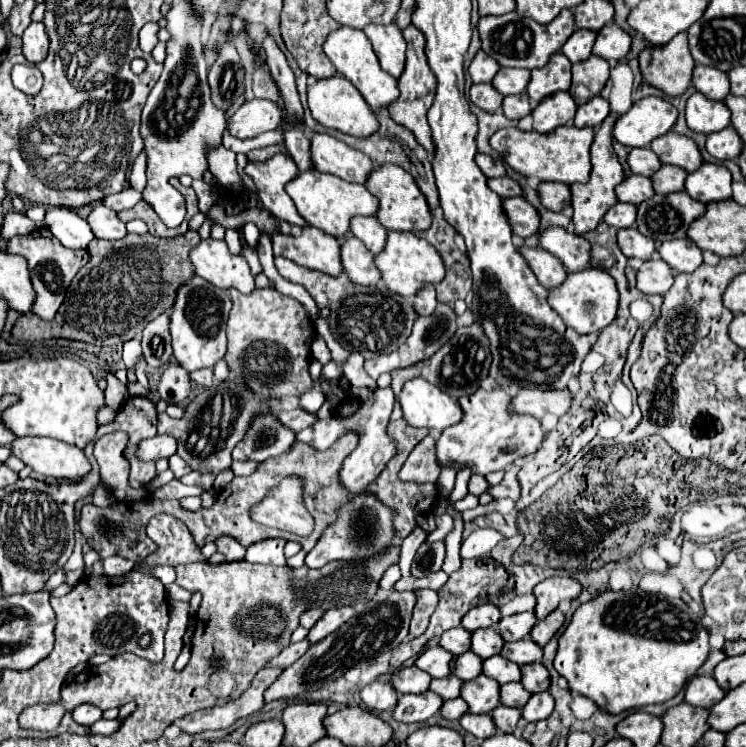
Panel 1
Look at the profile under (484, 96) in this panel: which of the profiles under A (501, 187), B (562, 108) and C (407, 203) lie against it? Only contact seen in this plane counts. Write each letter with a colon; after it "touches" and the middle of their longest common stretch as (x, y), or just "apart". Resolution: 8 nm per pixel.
A: apart
B: apart
C: apart

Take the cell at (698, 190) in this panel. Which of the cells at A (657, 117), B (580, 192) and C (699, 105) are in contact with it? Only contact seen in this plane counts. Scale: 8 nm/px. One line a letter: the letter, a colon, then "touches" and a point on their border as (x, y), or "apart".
A: apart
B: apart
C: apart

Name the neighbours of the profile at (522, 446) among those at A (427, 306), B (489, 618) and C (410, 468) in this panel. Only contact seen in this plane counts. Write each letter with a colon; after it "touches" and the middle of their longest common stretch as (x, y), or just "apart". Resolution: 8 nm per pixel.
A: apart
B: apart
C: touches (435, 451)

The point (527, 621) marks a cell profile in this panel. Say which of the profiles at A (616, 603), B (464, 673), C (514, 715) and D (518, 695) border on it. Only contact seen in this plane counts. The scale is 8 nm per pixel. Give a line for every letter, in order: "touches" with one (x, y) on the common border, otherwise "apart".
A: apart
B: apart
C: apart
D: apart

